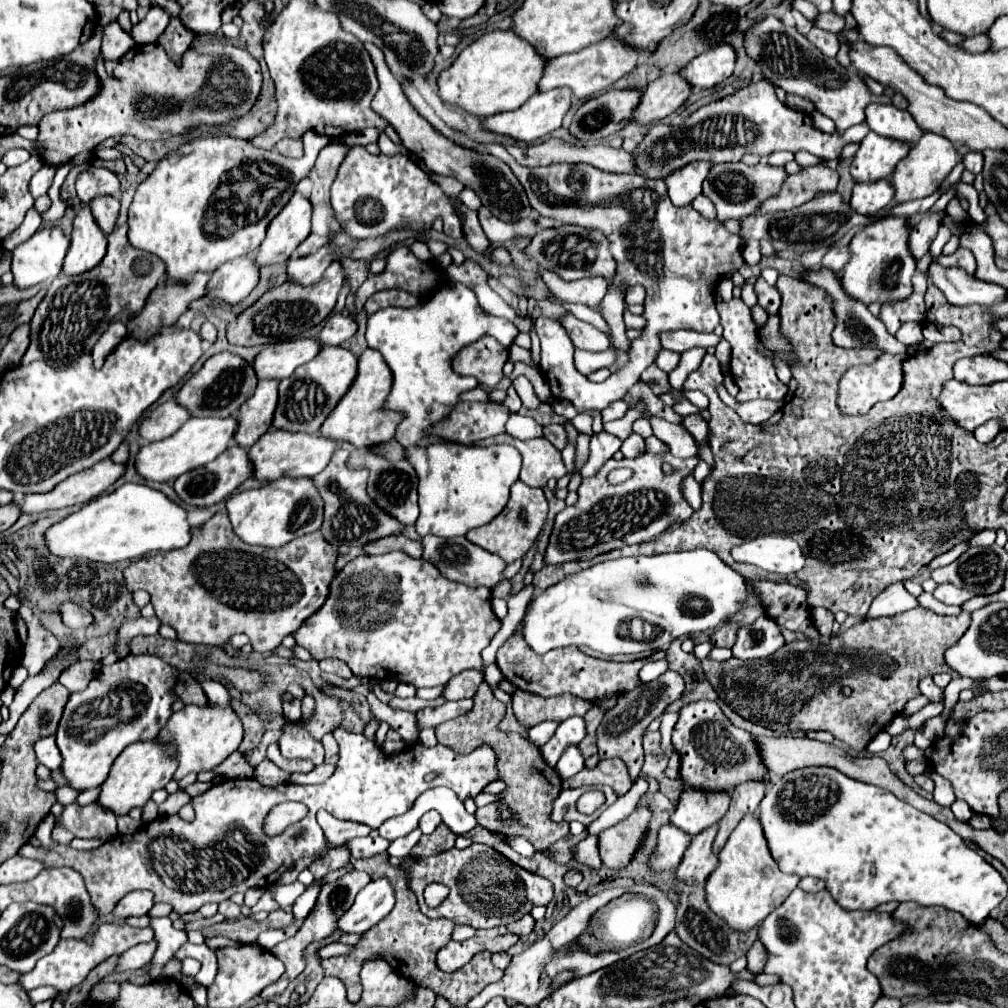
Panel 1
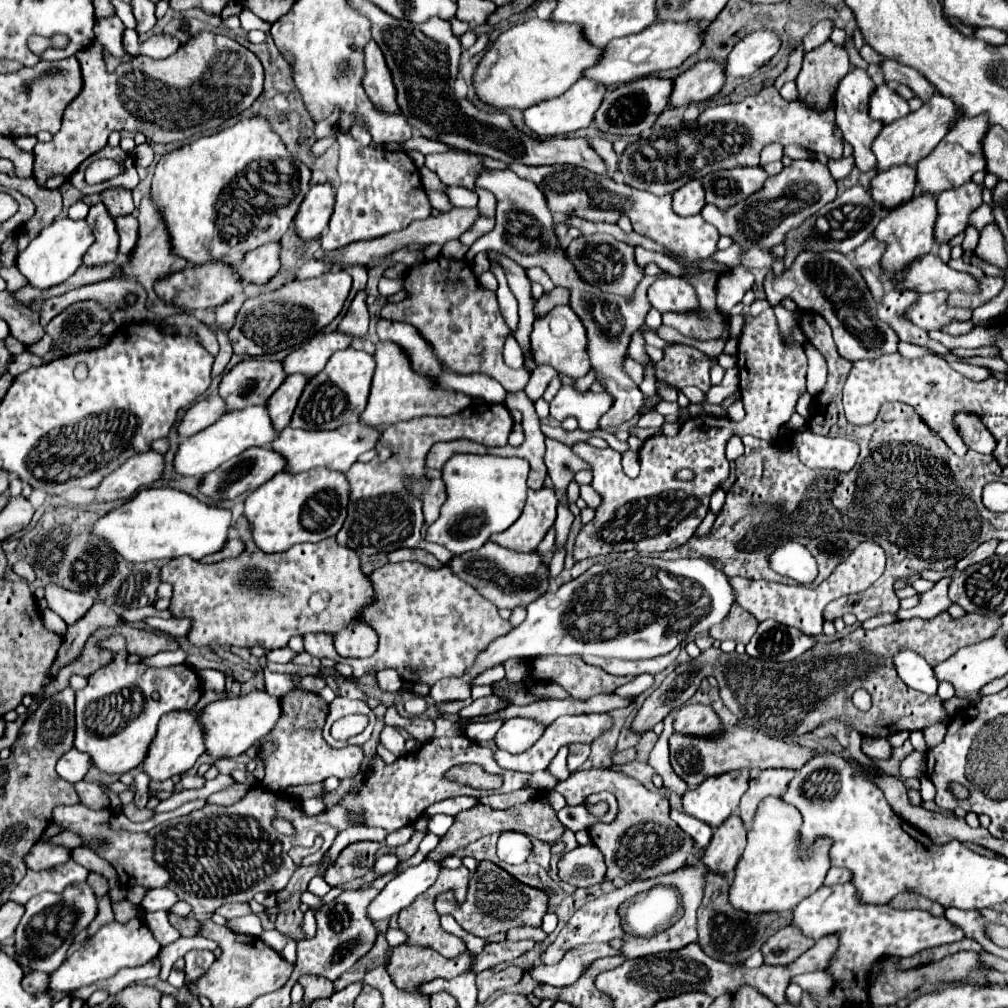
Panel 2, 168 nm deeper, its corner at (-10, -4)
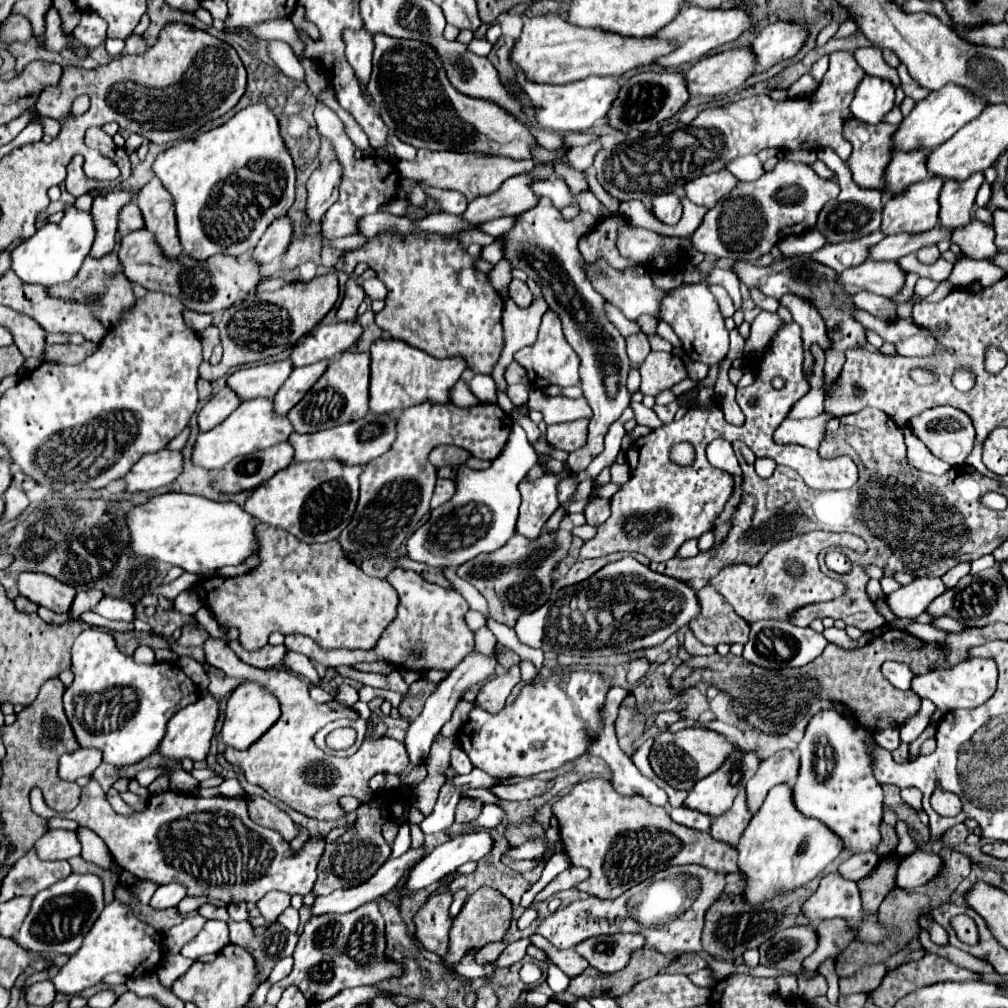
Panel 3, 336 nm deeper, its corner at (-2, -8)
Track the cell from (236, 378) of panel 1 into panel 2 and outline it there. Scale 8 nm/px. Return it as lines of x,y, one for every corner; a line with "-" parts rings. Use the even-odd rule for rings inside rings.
242,360
222,374
218,394
230,412
248,406
264,406
264,400
272,396
284,378
282,362

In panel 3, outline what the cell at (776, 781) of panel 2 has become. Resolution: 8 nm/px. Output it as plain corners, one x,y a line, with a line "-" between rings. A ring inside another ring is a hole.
782,750
782,752
772,754
770,758
766,758
760,764
756,776
746,784
750,812
754,814
760,808
760,804
764,802
764,798
768,796
772,786
794,784
796,776
798,776
798,768
800,768
800,762
790,750

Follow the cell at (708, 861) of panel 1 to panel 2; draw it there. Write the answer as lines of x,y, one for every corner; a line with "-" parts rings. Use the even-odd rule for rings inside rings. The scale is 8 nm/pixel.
730,816
724,824
712,830
712,840
702,854
702,864
720,876
728,876
746,846
746,828
738,816

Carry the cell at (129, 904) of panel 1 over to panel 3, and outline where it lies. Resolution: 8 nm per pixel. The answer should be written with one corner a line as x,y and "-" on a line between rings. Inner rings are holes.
170,882
170,884
164,884
156,890
150,906
156,908
156,910
162,910
162,908
170,908
170,906
178,906
178,902
186,896
186,886
184,884
178,884
178,882

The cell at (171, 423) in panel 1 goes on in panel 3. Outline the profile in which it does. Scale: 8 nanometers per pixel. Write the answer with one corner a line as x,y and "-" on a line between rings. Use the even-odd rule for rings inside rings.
224,386
220,392
216,392
206,406
202,408
202,412
198,414
198,426
200,432
208,432
214,426
218,426
220,422
224,422
238,406
240,406
240,396
236,392
232,392
228,386

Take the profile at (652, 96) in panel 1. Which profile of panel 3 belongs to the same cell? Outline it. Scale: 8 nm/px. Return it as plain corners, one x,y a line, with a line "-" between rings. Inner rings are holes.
744,46
698,60
686,72
686,80
692,96
718,96
742,86
754,72
756,56
748,46

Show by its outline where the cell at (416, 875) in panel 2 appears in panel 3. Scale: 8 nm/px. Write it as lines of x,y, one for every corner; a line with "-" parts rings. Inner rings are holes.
486,830
466,832
436,846
422,862
418,862
406,878
402,898
410,892
424,888
454,874
466,862
478,862
492,852
492,836

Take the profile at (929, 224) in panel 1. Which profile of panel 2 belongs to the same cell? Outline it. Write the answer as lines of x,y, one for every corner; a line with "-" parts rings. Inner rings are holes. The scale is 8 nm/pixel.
968,182
954,192
942,192
936,200
938,218
934,226
936,244
944,244
958,236
968,226
968,216
982,204
982,190
978,184

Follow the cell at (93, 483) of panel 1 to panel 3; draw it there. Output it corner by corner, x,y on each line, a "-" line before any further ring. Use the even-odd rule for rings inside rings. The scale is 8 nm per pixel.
158,450
154,454
142,456
134,468
124,476
128,482
128,492
156,490
174,482
182,474
184,456
180,450

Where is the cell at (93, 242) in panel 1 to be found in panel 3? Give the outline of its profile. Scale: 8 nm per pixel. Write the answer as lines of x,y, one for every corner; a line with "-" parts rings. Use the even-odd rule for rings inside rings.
112,190
106,194
98,194
92,204
94,222
96,222
96,240
90,250
90,256
98,258
106,252
112,252
116,246
116,230
118,230
118,214
120,210
134,200
132,190

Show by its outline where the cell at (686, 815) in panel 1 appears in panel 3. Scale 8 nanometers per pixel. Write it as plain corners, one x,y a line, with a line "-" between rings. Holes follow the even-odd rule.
736,746
734,754
730,754
730,756
726,758
726,762
724,762
718,770
714,770
712,774
708,774
706,778
702,778
702,780
698,780
698,782
694,784
694,788
688,792
688,798
686,798
684,804
690,806
690,808
700,808
700,812
710,814
712,818
724,814
724,812
732,806
732,800
736,798
736,794
742,792
742,790
746,788
746,782
756,774
760,762
762,762
762,760
760,760
754,752
742,750
740,746

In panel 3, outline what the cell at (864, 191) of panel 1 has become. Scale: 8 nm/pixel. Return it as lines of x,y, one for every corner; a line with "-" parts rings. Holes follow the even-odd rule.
916,148
914,152
896,152
886,168
886,192
890,194
896,194
900,190
904,190
906,186
914,184
914,182
920,182
920,180
926,180
928,178
928,168
926,168
926,162
928,162
928,156
930,156
930,148

